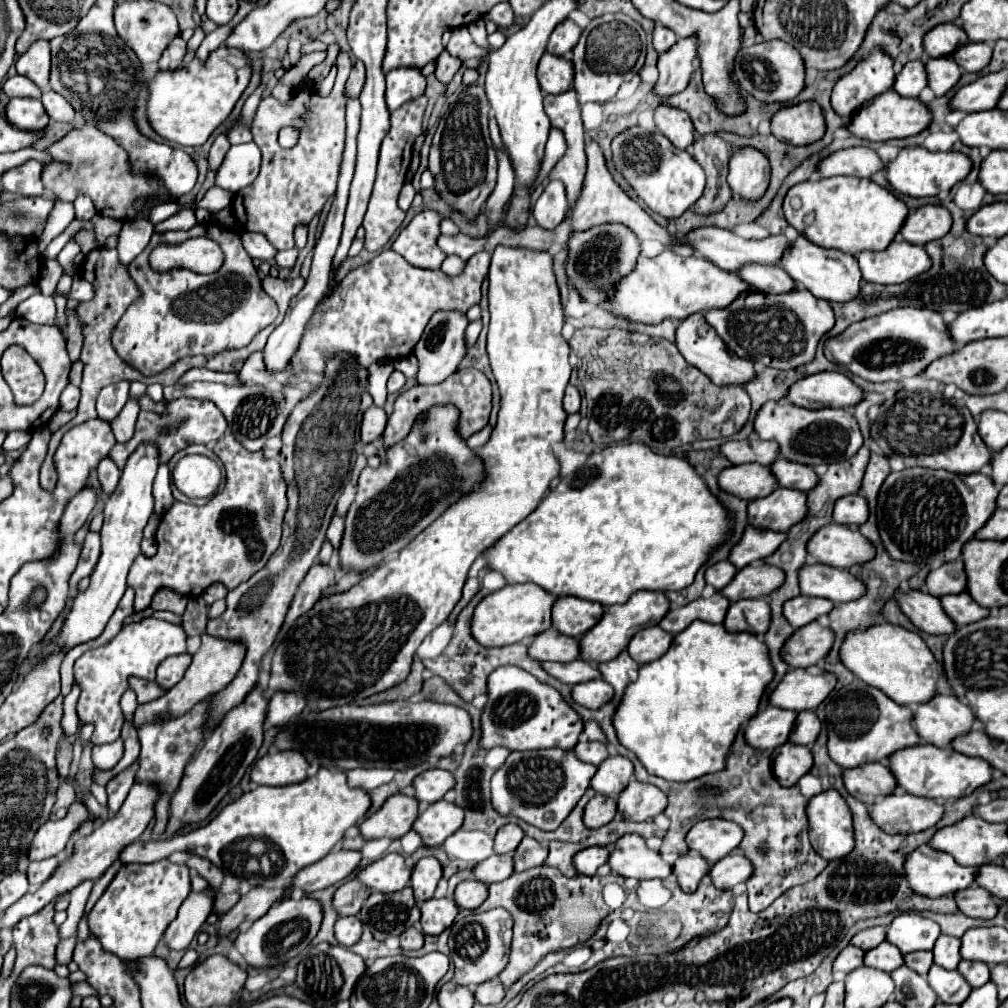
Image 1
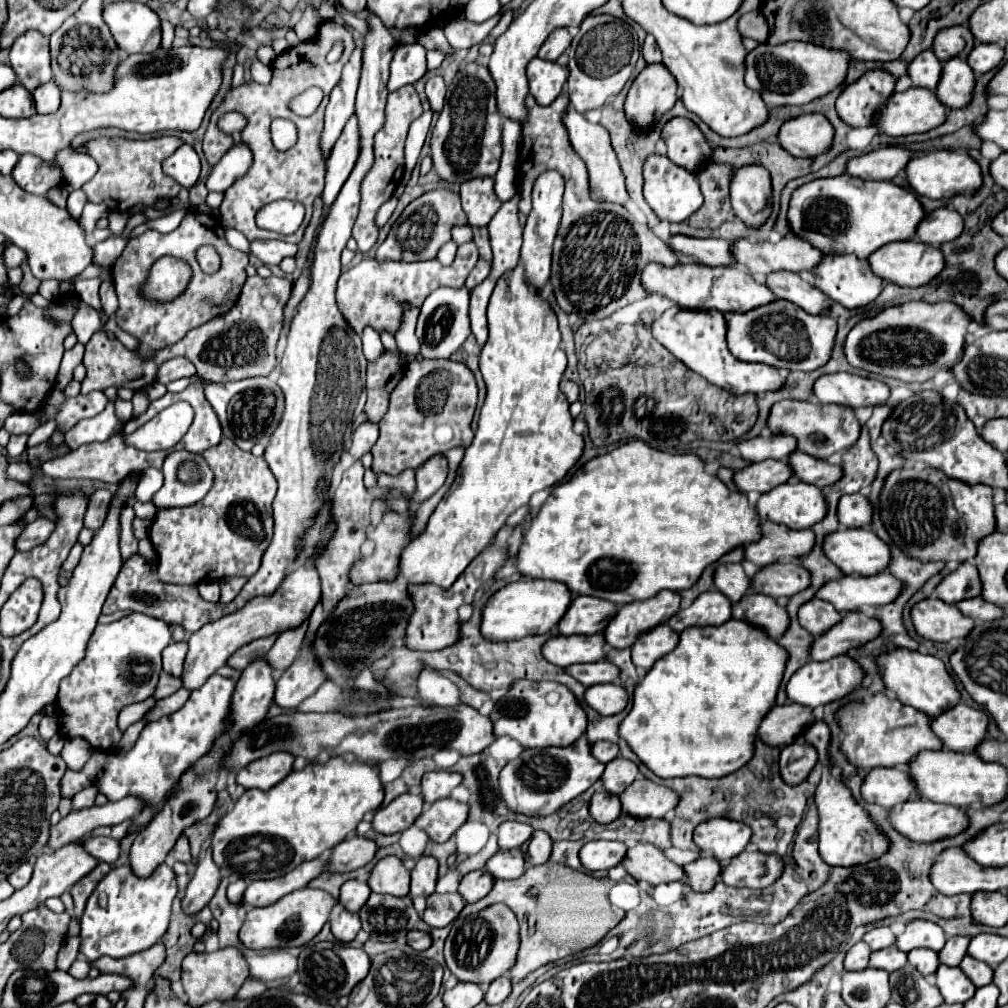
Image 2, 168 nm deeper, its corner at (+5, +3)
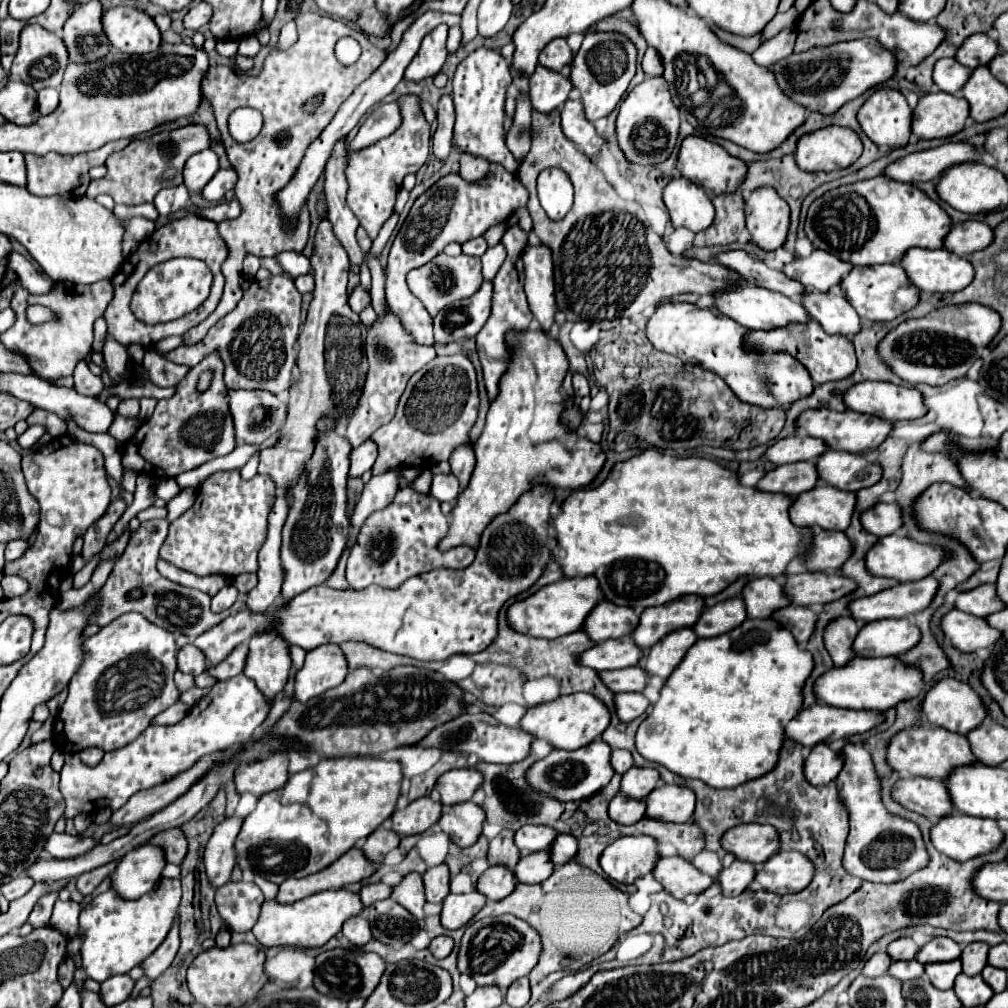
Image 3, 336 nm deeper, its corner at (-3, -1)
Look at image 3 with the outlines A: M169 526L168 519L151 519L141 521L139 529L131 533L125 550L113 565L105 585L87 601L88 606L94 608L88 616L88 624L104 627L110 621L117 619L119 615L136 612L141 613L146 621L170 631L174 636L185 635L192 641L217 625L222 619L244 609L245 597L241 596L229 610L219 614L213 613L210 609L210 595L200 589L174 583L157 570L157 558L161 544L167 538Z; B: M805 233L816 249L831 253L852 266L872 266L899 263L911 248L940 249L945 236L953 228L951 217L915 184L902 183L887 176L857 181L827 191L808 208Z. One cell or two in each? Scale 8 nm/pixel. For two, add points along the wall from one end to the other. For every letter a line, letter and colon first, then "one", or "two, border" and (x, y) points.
A: one
B: one

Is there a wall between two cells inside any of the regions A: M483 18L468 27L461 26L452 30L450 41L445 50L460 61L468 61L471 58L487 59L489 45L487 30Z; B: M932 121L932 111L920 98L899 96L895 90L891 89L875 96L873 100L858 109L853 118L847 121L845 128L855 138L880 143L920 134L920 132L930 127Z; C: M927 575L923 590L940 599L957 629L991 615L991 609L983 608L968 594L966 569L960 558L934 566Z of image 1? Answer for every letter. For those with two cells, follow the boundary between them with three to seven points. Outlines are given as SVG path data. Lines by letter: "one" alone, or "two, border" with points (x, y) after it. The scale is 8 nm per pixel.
A: two, border (468, 27), (467, 30), (471, 38), (479, 45), (488, 48)
B: one
C: two, border (966, 591), (949, 593), (939, 598)

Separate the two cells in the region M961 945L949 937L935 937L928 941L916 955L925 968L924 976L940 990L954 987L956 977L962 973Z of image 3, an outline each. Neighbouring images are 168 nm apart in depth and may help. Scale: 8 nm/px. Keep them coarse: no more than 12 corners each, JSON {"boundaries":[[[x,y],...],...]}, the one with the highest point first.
{"boundaries":[[[935,937],[916,955],[922,965],[959,959],[961,945]],[[961,959],[925,964],[925,974],[940,990],[954,987]]]}

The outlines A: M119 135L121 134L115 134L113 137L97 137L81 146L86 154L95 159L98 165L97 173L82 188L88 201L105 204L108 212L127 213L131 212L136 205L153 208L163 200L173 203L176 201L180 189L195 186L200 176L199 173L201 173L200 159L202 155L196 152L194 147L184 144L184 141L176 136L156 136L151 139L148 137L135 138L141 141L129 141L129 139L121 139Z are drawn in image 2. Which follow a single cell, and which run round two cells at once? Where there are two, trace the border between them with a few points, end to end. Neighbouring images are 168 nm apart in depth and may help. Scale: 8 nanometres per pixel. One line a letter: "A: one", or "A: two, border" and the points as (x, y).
A: two, border (183, 144), (161, 163), (161, 168), (182, 187)

